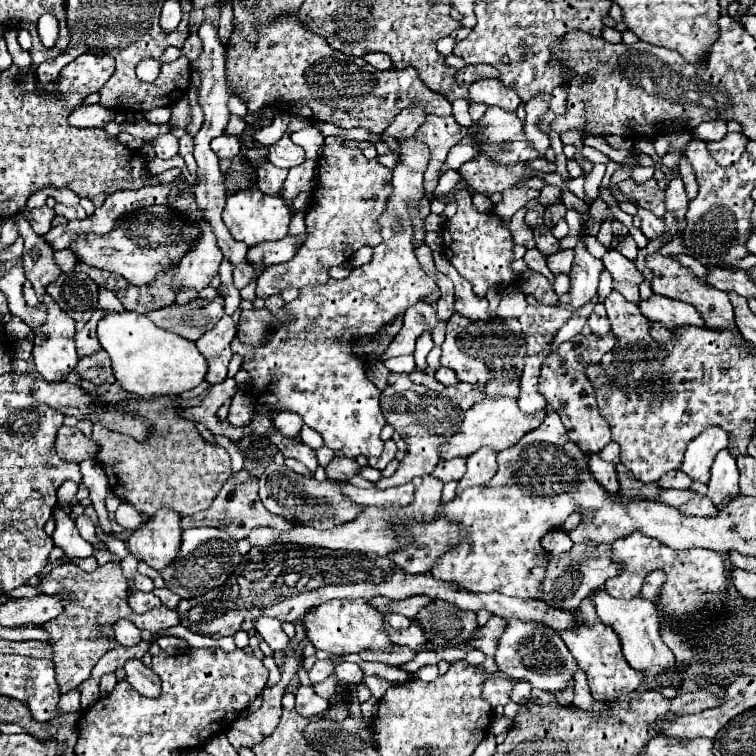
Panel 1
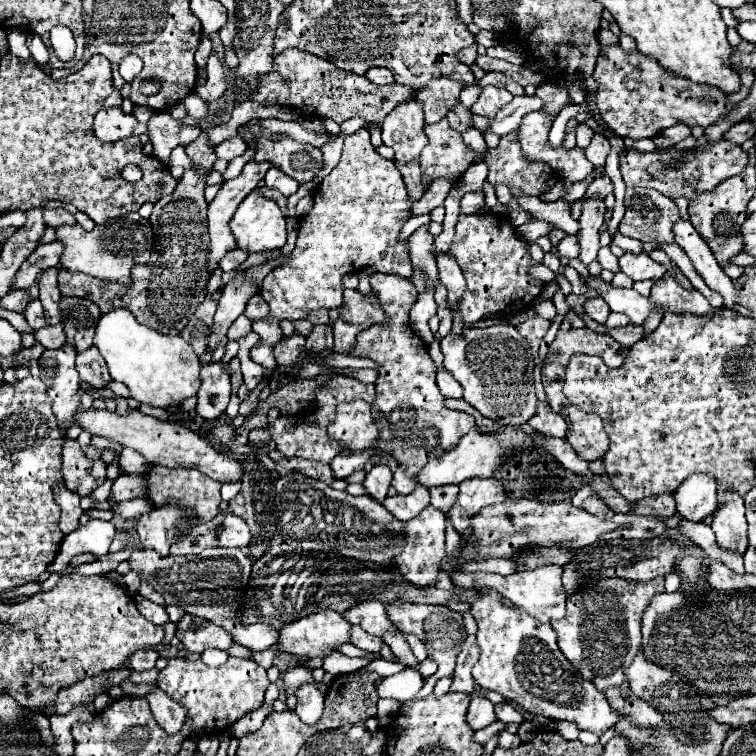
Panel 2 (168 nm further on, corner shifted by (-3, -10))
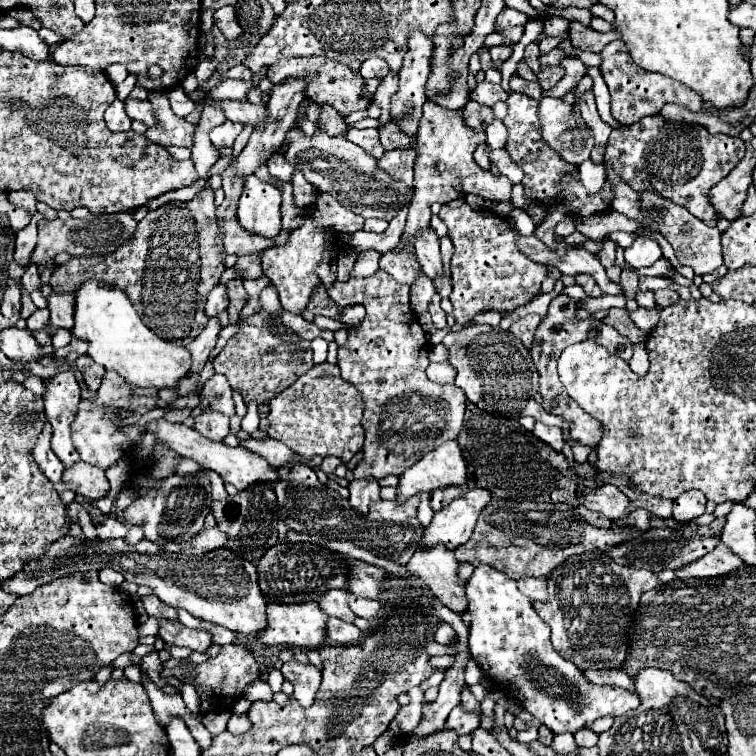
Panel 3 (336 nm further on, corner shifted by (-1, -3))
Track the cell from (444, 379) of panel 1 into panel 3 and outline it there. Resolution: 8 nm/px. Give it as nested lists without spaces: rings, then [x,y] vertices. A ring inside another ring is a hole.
[[[430,363],[426,373],[428,373],[430,381],[440,383],[440,385],[454,383],[454,377],[456,377],[456,371],[454,371],[454,367],[450,367],[450,363]]]

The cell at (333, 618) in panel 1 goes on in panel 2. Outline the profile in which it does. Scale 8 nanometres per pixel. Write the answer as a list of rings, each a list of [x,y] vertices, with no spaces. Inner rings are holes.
[[[334,610],[316,612],[282,626],[278,648],[300,658],[326,656],[348,642],[350,628],[352,626]]]

